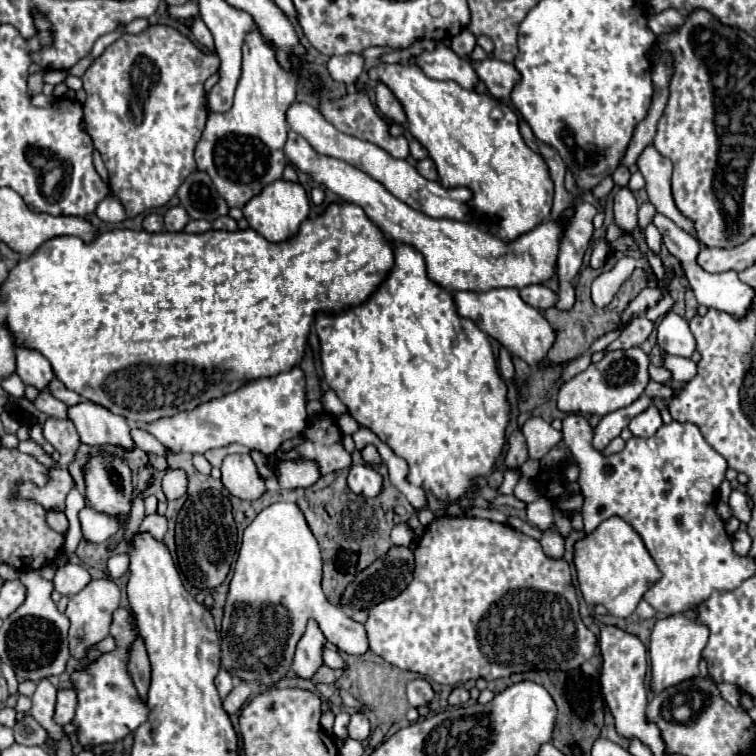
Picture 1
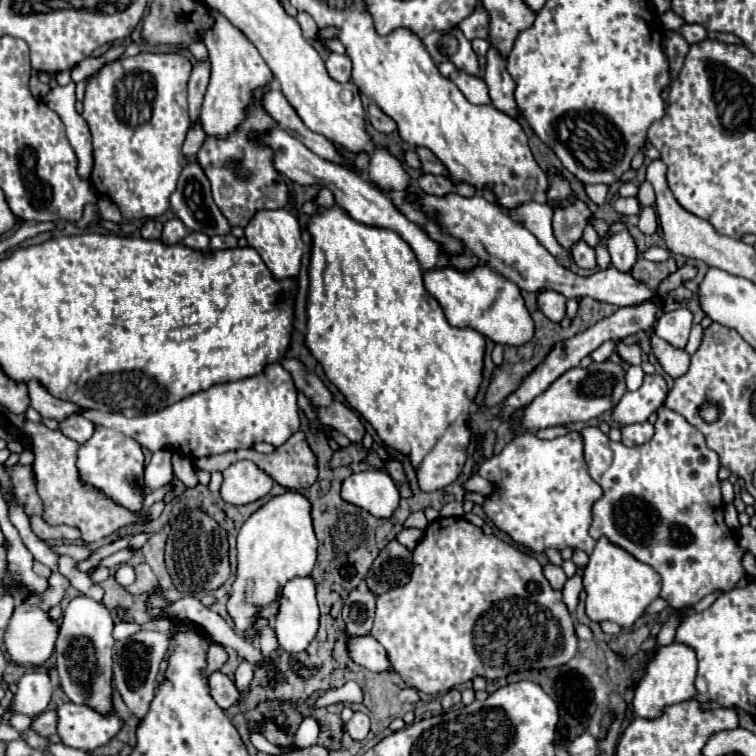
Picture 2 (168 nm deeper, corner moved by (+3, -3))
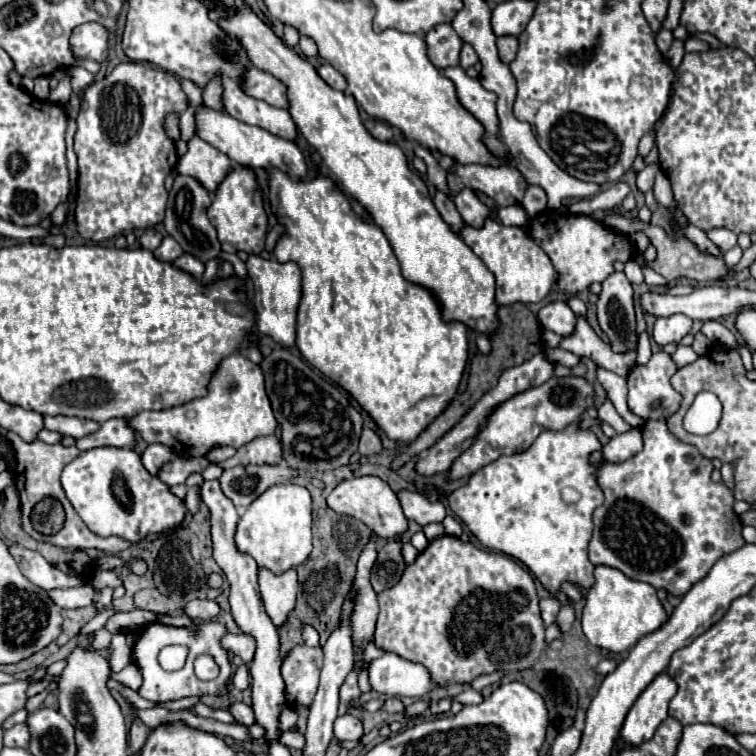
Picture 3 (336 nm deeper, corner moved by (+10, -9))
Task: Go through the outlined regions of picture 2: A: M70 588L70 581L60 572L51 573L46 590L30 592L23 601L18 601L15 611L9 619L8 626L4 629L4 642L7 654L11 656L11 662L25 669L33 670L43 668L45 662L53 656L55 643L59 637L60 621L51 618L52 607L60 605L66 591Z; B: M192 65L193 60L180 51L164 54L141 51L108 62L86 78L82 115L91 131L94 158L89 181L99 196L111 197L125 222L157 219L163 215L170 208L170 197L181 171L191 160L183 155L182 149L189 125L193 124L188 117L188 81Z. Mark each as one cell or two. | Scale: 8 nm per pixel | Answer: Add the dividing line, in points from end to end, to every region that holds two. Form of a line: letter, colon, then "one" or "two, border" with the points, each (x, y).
A: one
B: one

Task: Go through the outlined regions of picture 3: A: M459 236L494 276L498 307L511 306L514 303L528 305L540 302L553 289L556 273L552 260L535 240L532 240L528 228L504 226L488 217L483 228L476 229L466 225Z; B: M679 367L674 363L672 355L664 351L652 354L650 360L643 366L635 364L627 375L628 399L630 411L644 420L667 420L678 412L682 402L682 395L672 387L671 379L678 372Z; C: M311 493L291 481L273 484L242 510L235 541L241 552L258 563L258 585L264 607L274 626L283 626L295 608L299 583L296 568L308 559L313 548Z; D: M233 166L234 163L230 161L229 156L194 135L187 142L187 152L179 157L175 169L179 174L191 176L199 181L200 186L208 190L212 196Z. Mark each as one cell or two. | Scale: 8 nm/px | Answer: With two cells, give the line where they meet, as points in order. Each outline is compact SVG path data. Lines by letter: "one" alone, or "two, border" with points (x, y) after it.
A: one
B: one
C: two, border (259, 567), (267, 567), (276, 573), (289, 567), (295, 569)
D: one

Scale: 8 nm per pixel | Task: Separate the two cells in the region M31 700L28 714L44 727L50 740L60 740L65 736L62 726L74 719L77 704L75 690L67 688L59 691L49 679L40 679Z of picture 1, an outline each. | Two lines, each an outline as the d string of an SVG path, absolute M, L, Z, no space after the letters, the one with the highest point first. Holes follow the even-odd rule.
M40 679L37 682L36 691L34 691L31 700L32 707L30 707L28 714L44 727L44 730L49 733L50 740L60 740L62 736L65 736L63 727L56 724L53 718L57 689L49 679Z
M73 689L57 690L57 700L55 703L54 721L59 726L71 723L74 719L77 704L77 693Z

